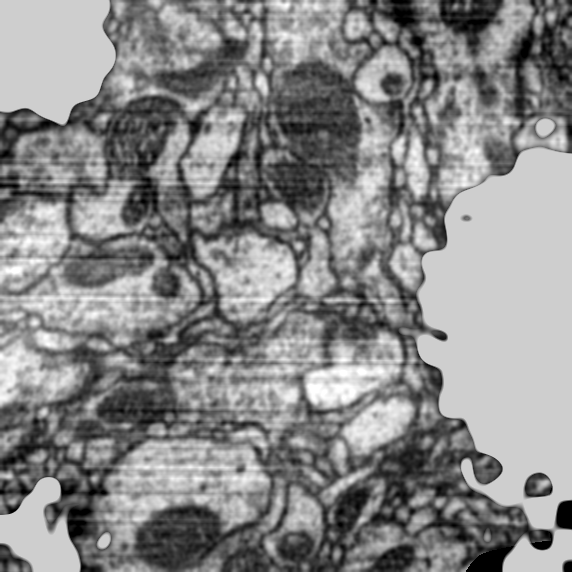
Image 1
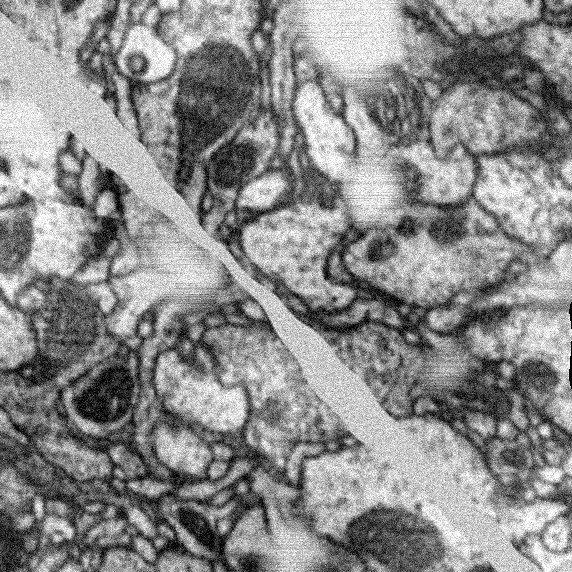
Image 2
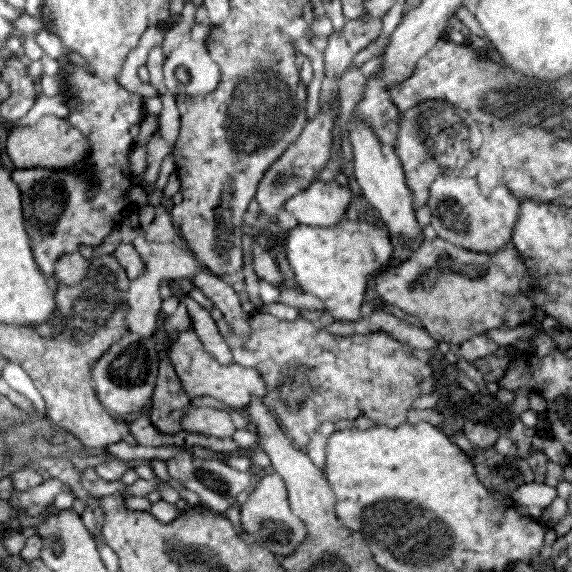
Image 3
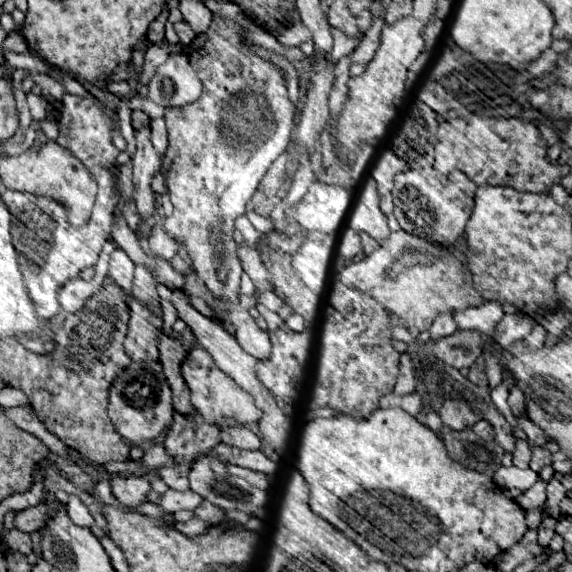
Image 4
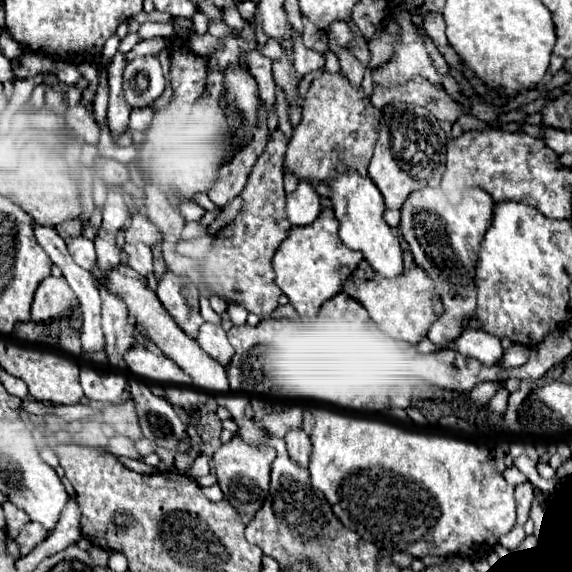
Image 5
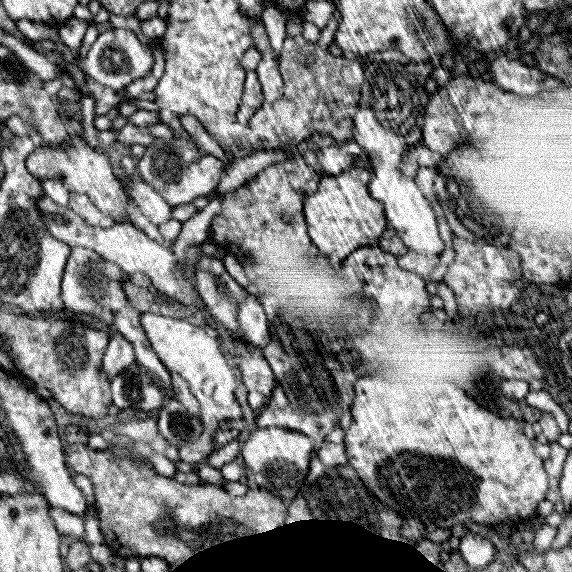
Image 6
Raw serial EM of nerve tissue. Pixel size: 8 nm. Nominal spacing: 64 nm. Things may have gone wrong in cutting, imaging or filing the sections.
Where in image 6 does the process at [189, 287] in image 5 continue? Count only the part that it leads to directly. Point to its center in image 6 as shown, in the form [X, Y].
[221, 293]

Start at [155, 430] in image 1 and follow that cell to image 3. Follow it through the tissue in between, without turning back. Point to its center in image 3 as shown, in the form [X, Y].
[434, 418]

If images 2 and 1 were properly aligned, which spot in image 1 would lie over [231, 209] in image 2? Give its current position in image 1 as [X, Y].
[301, 227]

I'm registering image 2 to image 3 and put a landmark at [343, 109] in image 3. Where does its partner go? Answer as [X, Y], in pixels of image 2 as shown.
[294, 86]

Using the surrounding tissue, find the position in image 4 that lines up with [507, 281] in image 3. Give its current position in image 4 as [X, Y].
[466, 263]

